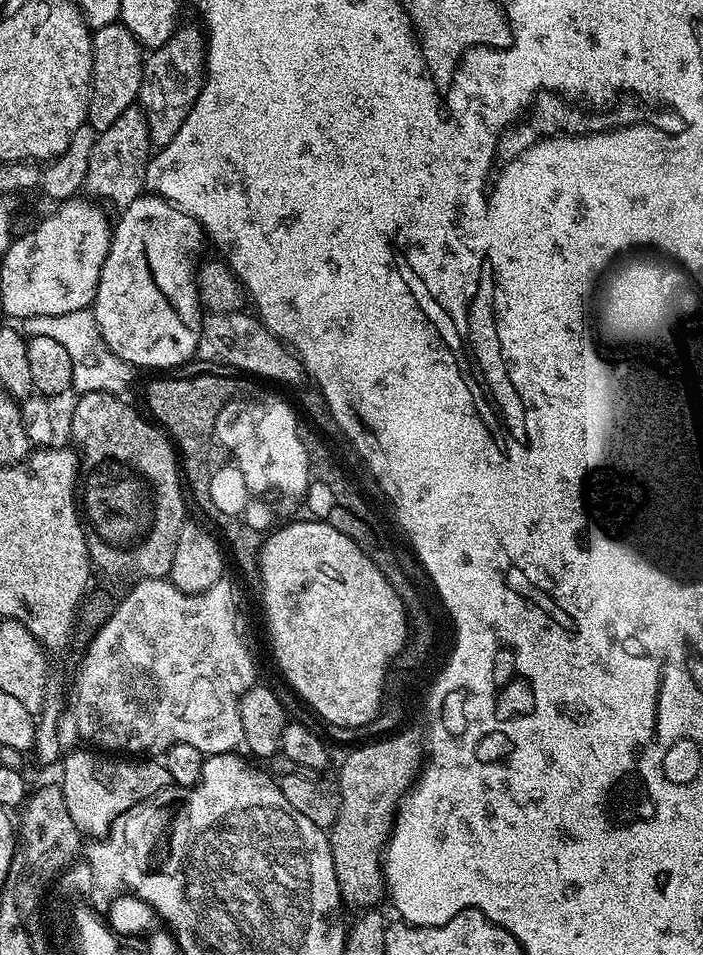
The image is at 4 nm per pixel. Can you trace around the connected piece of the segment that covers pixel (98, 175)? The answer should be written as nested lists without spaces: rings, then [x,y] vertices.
[[[139,106],[127,108],[118,114],[118,118],[114,118],[105,132],[97,135],[94,150],[90,150],[90,170],[86,170],[83,191],[89,192],[87,195],[97,201],[109,200],[117,204],[117,209],[122,210],[145,191],[144,175],[153,148],[152,139],[148,137],[144,109]]]

